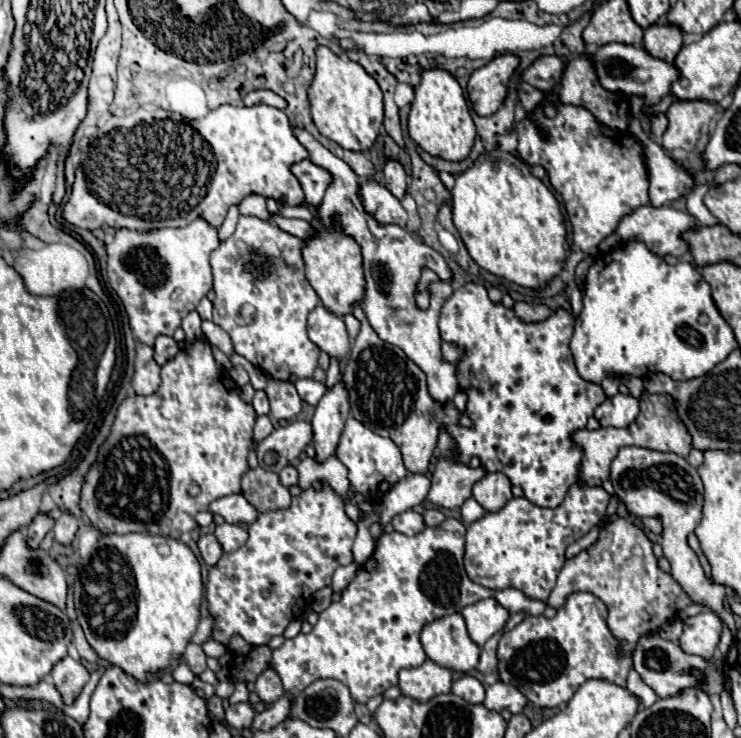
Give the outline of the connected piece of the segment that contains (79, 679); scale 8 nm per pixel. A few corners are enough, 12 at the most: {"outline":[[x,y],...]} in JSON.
{"outline":[[66,656],[52,668],[50,678],[72,704],[90,674],[78,660]]}

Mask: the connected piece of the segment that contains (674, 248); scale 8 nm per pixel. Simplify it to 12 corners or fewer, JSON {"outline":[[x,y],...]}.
{"outline":[[650,204],[620,218],[601,252],[640,240],[656,256],[682,256],[688,212]]}

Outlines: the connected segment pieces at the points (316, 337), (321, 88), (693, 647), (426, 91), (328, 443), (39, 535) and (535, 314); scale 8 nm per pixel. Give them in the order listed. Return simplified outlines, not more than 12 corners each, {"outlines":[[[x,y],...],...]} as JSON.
{"outlines":[[[316,306],[308,338],[330,358],[350,350],[346,324]],[[324,46],[310,96],[318,132],[370,150],[384,120],[380,86]],[[716,612],[684,620],[680,646],[712,658],[722,632]],[[422,72],[408,134],[424,152],[460,162],[476,128],[460,84]],[[338,382],[312,418],[316,462],[336,454],[348,416],[348,394]],[[38,514],[26,528],[28,546],[40,546],[52,520]],[[516,302],[514,312],[522,322],[542,322],[550,310],[542,304]]]}

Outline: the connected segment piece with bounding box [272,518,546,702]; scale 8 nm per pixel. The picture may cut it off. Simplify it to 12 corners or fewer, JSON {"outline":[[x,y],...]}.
{"outline":[[466,526],[384,532],[310,634],[272,652],[288,694],[356,702],[426,660],[428,622],[516,588],[464,570]]}

